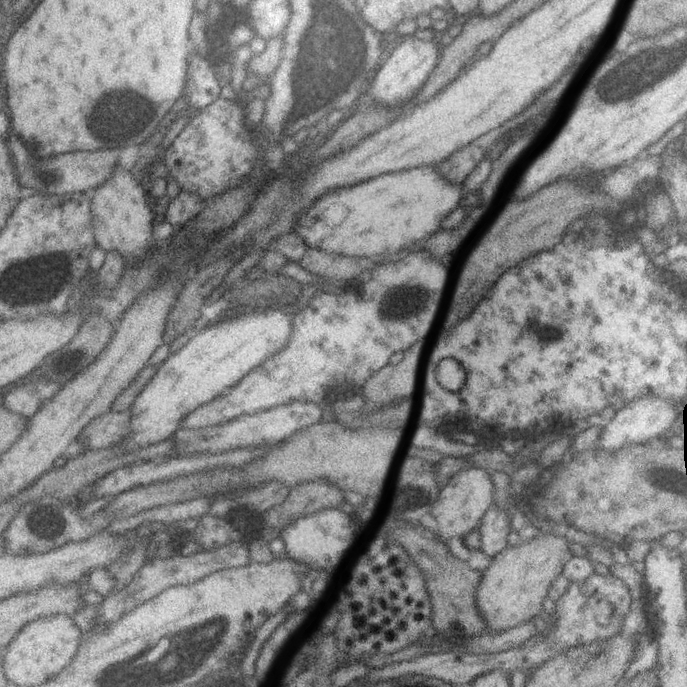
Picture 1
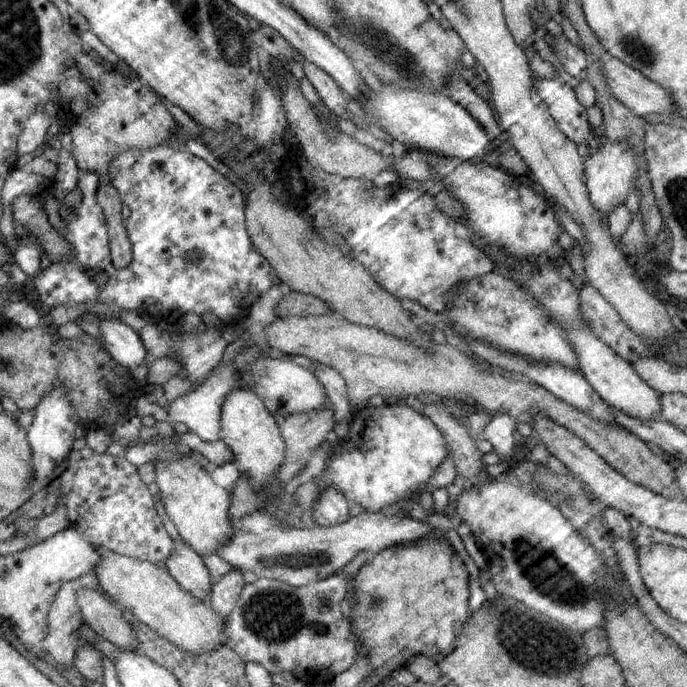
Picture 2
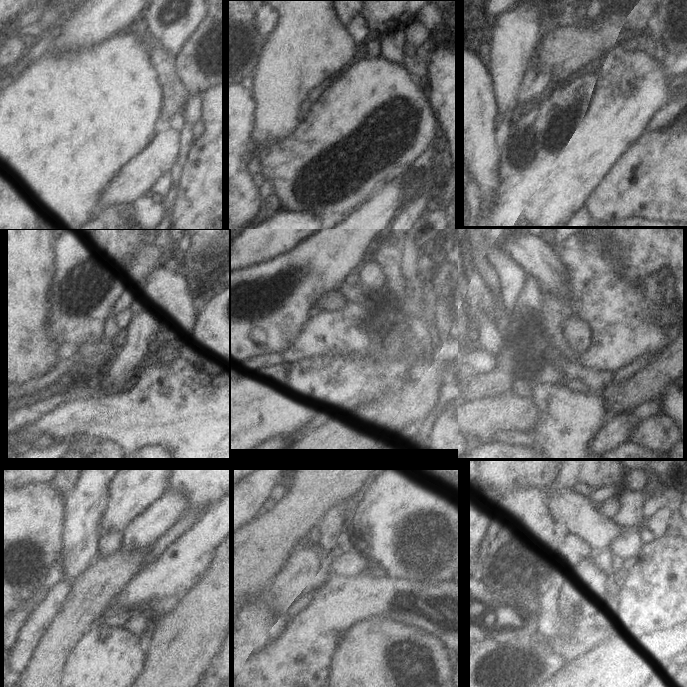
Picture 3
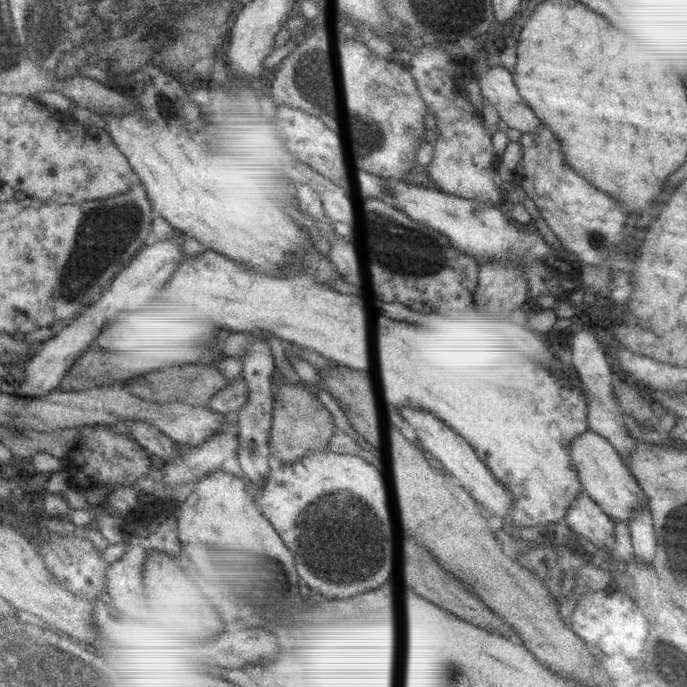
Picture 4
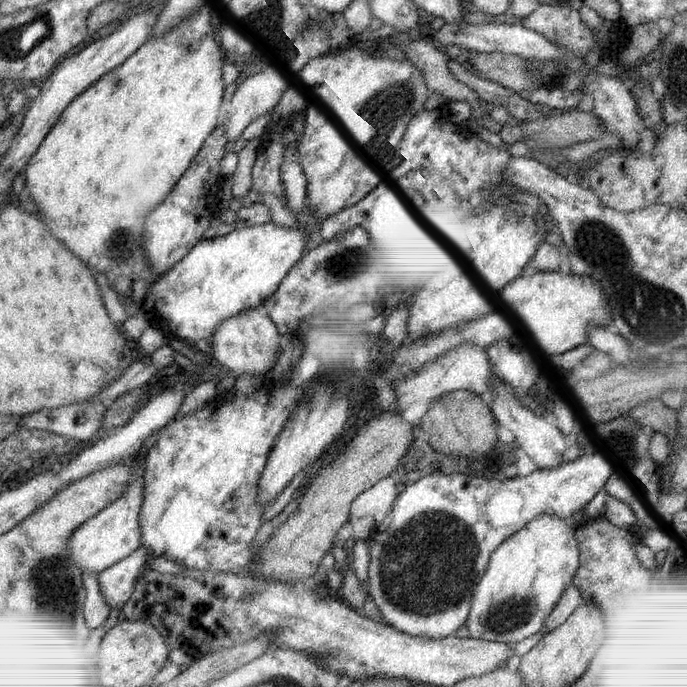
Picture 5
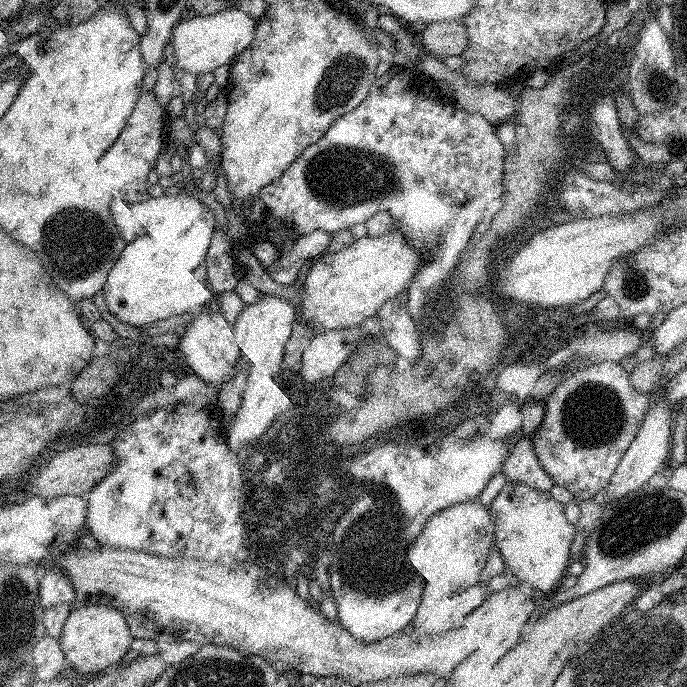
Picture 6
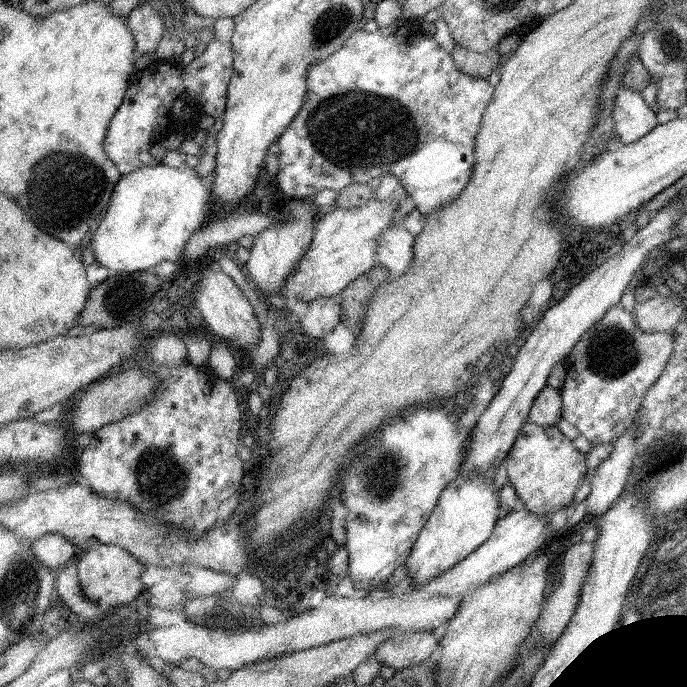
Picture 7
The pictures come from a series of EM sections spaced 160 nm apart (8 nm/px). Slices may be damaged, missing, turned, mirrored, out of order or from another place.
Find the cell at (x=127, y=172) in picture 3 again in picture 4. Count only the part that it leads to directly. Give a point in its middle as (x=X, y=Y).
(x=496, y=84)

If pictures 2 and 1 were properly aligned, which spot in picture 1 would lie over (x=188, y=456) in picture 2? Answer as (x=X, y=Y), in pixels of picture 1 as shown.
(x=512, y=558)

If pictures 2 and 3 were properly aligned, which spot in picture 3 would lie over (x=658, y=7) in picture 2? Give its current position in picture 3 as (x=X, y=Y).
(x=83, y=111)

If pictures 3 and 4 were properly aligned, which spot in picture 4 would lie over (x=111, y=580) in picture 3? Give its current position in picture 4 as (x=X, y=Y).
(x=607, y=542)

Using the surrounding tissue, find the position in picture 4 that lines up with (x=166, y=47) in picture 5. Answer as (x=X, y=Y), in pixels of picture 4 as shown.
(x=573, y=23)

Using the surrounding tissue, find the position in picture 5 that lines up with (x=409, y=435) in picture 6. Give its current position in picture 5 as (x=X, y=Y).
(x=484, y=469)

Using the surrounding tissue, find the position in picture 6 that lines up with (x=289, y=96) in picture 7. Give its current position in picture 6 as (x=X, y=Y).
(x=286, y=142)

